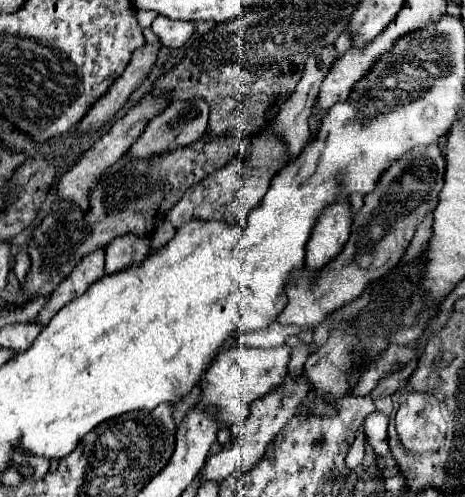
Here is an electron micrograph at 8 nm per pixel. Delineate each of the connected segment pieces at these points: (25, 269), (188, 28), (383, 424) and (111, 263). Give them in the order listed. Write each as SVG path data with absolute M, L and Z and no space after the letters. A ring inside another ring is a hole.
M20 252L20 254L16 256L16 264L14 264L14 274L16 274L16 278L20 280L20 284L26 282L28 272L30 272L30 256L28 256L26 252Z
M156 16L156 20L152 22L152 30L164 46L180 48L192 36L194 22L182 22L182 20L170 20L166 16Z
M378 410L372 412L366 422L364 422L364 430L366 430L366 436L368 436L368 442L370 446L374 448L376 454L380 456L388 456L390 450L388 450L388 418L384 414L380 414Z
M122 234L112 244L106 246L106 272L114 274L126 268L128 264L140 262L150 252L150 236L136 236L136 234Z

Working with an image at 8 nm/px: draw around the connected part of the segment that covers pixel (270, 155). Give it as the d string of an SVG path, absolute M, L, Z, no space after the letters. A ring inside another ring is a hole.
M268 132L256 136L252 140L252 150L246 160L234 158L224 168L214 172L212 176L206 176L200 184L194 184L184 192L184 196L174 204L174 208L166 214L166 218L174 224L174 228L182 226L186 220L198 218L198 220L228 220L236 224L238 228L244 228L248 212L260 204L262 196L266 194L270 186L270 178L288 162L288 152L284 144Z

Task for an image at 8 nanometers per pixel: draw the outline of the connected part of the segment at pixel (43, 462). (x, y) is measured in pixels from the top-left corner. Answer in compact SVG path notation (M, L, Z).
M34 456L35 458L35 472L31 475L33 480L42 479L49 471L50 461L44 457Z

